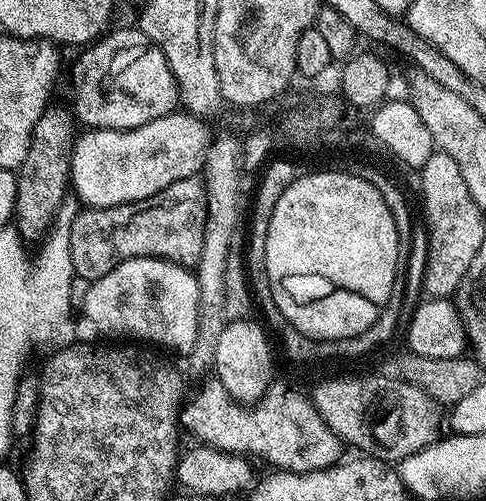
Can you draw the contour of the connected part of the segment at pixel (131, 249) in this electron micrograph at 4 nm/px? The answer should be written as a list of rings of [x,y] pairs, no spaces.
[[[199,176],[184,177],[180,181],[170,183],[162,191],[144,201],[128,201],[125,205],[114,207],[84,207],[79,210],[70,227],[70,259],[75,276],[81,276],[89,281],[102,279],[120,262],[129,261],[135,257],[157,257],[163,261],[172,261],[176,265],[195,267],[202,255],[202,243],[208,219],[208,190],[205,182]]]

